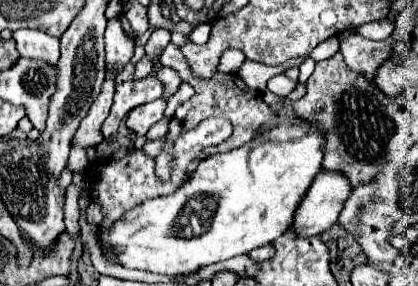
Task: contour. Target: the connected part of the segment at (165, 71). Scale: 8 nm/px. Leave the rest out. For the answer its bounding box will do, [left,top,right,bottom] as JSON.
[157,66,181,100]

